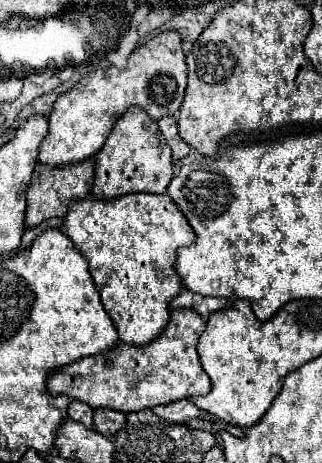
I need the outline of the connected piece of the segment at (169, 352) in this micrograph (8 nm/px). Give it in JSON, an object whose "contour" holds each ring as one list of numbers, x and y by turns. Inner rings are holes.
{"contour":[[172,310,166,330,154,342,146,346,118,342,118,346,110,352,72,362,50,376,48,392,52,396,66,394,90,404,92,408,114,408,126,414,182,398,206,396,212,390,212,382,196,352,204,326,206,322,200,314,194,314,194,310]]}

